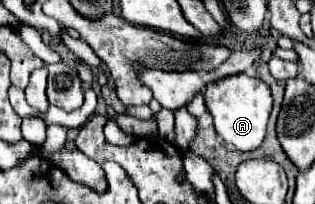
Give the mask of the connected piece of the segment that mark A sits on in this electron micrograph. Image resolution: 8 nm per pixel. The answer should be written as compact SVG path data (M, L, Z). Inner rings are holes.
M240 73L236 77L228 77L228 81L220 81L220 85L208 85L204 99L210 115L214 117L216 133L226 141L228 147L238 151L254 151L262 147L272 111L270 87L264 81Z

